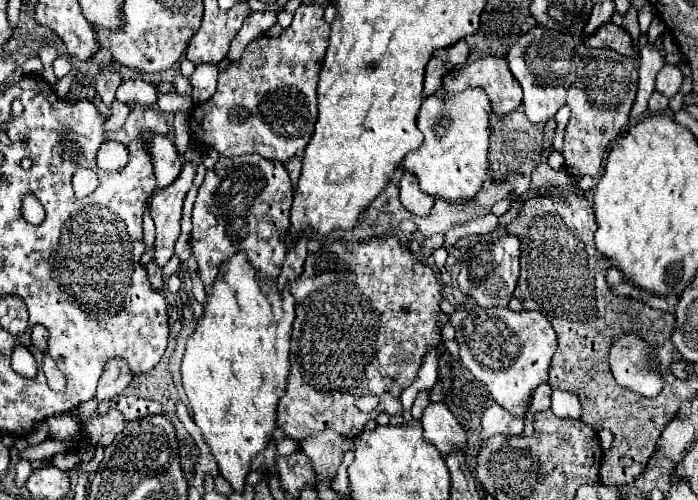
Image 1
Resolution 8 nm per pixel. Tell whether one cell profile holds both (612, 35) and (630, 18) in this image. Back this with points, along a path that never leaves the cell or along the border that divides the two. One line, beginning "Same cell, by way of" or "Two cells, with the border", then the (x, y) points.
Two cells, with the border (610, 22), (625, 29), (632, 37), (634, 46), (637, 49)

